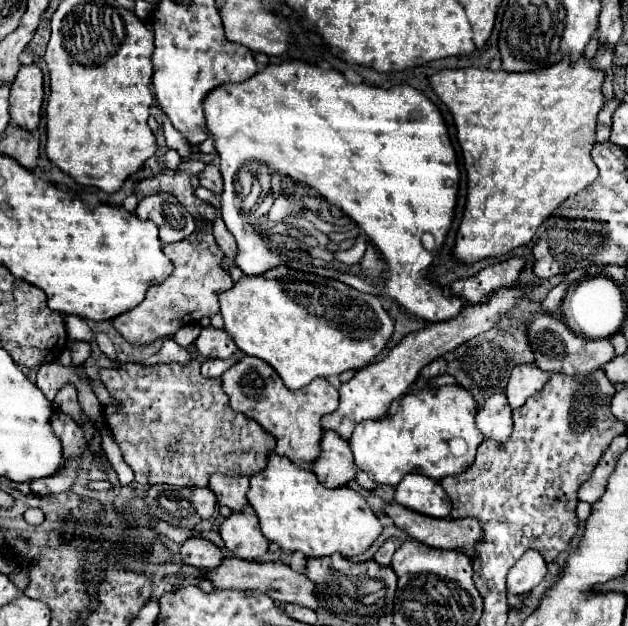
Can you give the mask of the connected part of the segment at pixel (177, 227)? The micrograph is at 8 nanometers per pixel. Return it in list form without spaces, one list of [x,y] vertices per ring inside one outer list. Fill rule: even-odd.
[[[173,194],[147,196],[137,204],[137,218],[153,220],[159,226],[159,240],[171,244],[195,232],[193,216],[177,202]]]

